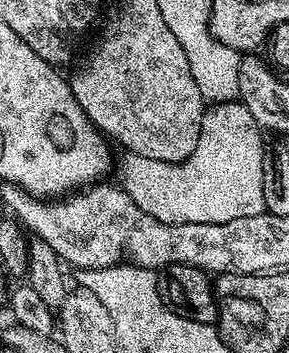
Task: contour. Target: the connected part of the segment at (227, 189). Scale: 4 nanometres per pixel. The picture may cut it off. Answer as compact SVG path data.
M241 101L213 103L206 112L200 140L190 157L180 162L150 160L139 154L125 155L122 188L138 208L164 223L228 223L265 211L266 155L263 133Z

